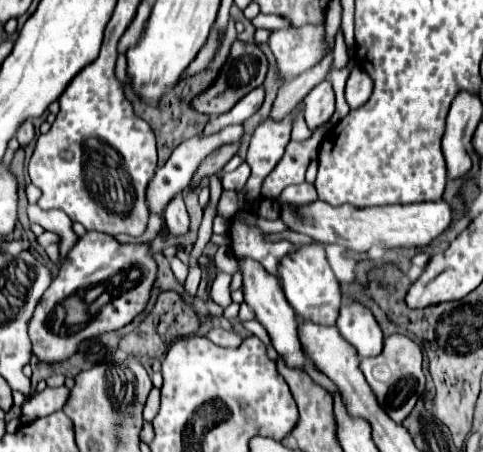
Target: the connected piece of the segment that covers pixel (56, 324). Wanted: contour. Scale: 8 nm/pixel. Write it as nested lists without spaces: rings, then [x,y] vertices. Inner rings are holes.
[[[89,231],[85,237],[77,241],[77,245],[69,251],[65,257],[59,275],[51,281],[47,291],[43,293],[33,319],[29,323],[29,337],[33,343],[33,355],[37,359],[47,361],[47,363],[57,363],[67,357],[71,357],[77,349],[77,345],[89,337],[101,335],[105,331],[115,331],[125,327],[139,315],[147,301],[149,301],[149,291],[153,287],[157,275],[157,265],[153,257],[149,255],[149,245],[139,243],[139,245],[119,245],[113,237],[97,231]]]

